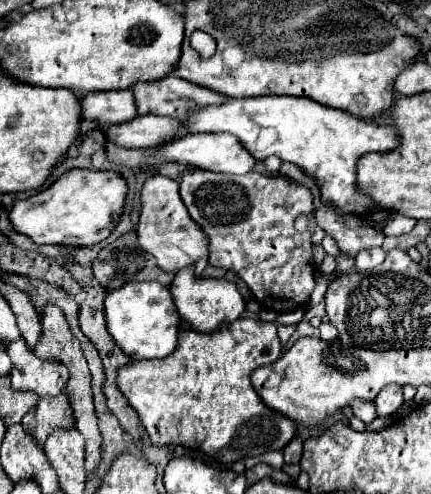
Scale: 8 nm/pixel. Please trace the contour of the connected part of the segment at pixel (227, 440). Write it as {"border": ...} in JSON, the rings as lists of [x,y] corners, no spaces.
{"border":[[[302,308],[285,312],[272,322],[261,322],[251,318],[239,318],[229,326],[219,328],[215,334],[197,334],[193,330],[181,330],[179,342],[173,354],[163,360],[139,360],[119,368],[117,386],[121,394],[135,408],[143,428],[147,430],[153,446],[183,446],[189,452],[201,454],[219,464],[231,466],[239,460],[261,456],[269,450],[281,450],[293,436],[295,426],[281,414],[269,410],[253,390],[249,374],[261,366],[273,364],[283,348],[277,338],[279,325],[291,325],[303,319]]]}

